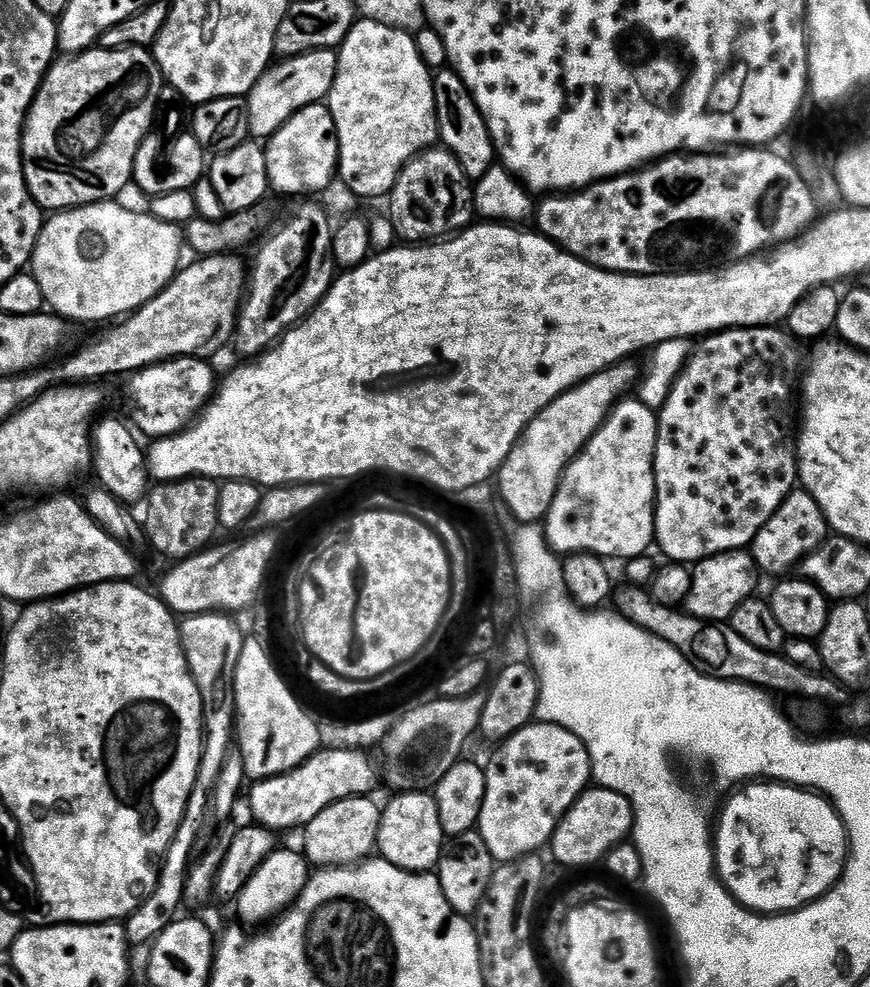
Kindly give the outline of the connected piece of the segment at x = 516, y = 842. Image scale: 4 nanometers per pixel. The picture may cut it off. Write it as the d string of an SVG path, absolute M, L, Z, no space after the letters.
M539 722L527 724L522 730L518 730L513 736L508 737L508 739L503 741L497 748L500 749L493 754L492 761L486 764L484 774L486 778L486 794L484 795L482 810L480 811L478 831L482 839L486 842L486 846L490 850L493 861L507 862L535 853L537 850L540 850L538 848L542 847L543 844L545 847L545 845L551 841L552 831L556 829L556 824L560 821L561 816L568 811L568 808L576 801L577 797L589 787L590 781L592 780L592 763L590 762L588 751L584 743L570 730L566 730L557 724L541 724Z

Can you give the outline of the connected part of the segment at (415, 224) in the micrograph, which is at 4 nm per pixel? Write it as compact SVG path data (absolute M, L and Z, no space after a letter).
M440 146L420 153L404 167L398 182L392 187L391 200L392 211L390 211L390 217L397 237L404 242L432 242L437 238L444 238L449 234L459 233L469 227L474 220L473 181L468 179L460 163L452 157L452 153Z

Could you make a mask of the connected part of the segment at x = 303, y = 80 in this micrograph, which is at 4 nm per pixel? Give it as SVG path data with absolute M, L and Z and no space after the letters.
M323 48L317 52L304 52L301 56L289 56L269 66L246 97L249 137L267 141L291 116L298 114L298 110L327 101L338 70L336 58L333 49Z

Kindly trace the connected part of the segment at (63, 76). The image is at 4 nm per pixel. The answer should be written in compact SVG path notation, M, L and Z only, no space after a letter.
M93 46L86 52L72 54L67 58L57 59L53 63L52 67L44 75L44 80L40 84L40 89L36 92L32 107L28 109L28 118L24 122L24 139L20 141L20 148L24 152L26 186L29 194L32 195L32 199L40 205L41 209L58 213L70 208L82 208L86 204L112 202L119 197L116 195L127 184L131 185L133 183L132 171L134 170L134 162L136 161L140 144L153 131L152 119L155 121L158 116L158 105L162 99L160 84L162 85L162 77L160 68L156 64L155 55L146 48L101 48Z

